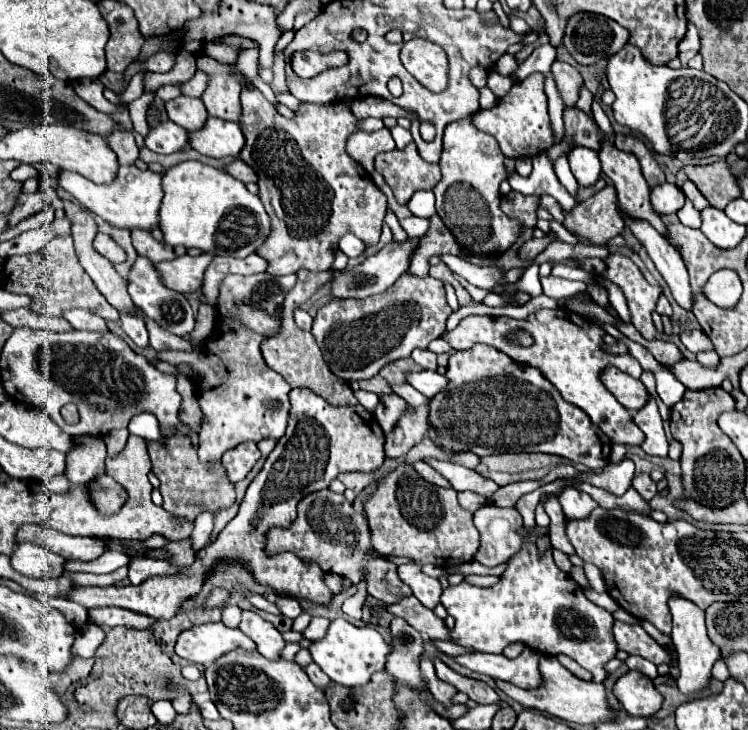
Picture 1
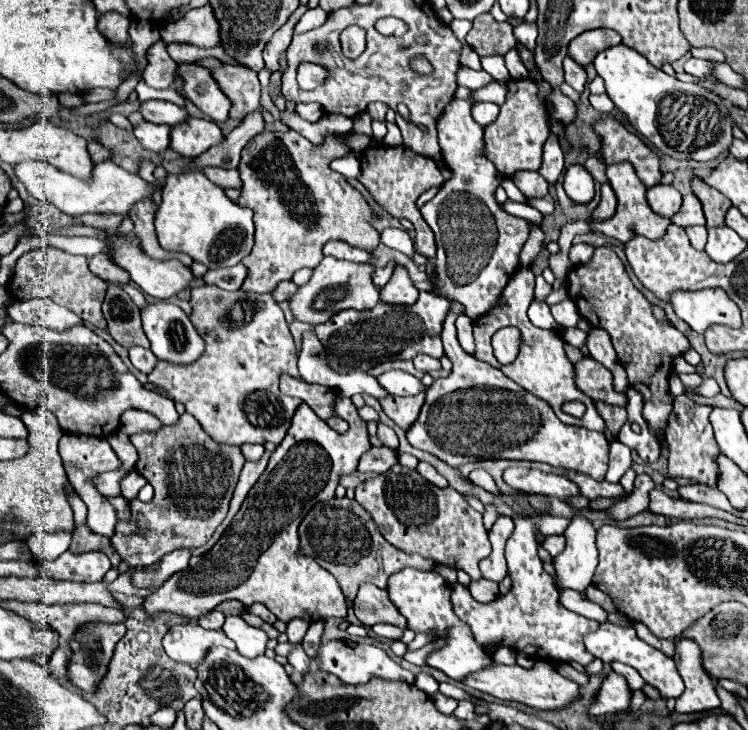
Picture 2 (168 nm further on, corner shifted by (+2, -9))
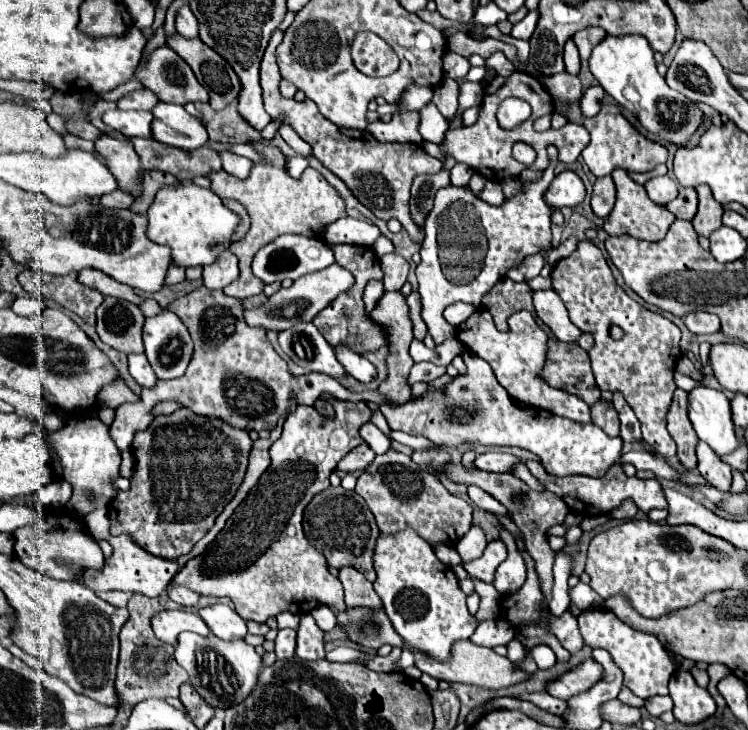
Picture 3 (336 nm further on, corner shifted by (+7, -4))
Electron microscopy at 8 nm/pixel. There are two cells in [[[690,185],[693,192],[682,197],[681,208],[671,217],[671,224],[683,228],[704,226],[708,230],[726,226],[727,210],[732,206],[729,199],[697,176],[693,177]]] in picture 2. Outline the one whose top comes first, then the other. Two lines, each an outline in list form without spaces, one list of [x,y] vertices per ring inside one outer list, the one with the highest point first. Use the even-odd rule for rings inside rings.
[[[694,176],[690,182],[692,193],[698,197],[702,203],[706,222],[704,227],[708,230],[712,227],[726,226],[726,214],[732,206],[729,199],[726,199],[717,189],[710,187],[701,178]]]
[[[694,193],[682,197],[681,208],[670,219],[671,224],[680,227],[704,226],[706,219],[702,208],[702,203]]]

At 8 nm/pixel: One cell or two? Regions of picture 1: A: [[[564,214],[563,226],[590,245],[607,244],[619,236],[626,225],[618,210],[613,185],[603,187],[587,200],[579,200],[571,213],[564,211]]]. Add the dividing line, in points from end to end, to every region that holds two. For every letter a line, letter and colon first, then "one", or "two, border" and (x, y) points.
A: one

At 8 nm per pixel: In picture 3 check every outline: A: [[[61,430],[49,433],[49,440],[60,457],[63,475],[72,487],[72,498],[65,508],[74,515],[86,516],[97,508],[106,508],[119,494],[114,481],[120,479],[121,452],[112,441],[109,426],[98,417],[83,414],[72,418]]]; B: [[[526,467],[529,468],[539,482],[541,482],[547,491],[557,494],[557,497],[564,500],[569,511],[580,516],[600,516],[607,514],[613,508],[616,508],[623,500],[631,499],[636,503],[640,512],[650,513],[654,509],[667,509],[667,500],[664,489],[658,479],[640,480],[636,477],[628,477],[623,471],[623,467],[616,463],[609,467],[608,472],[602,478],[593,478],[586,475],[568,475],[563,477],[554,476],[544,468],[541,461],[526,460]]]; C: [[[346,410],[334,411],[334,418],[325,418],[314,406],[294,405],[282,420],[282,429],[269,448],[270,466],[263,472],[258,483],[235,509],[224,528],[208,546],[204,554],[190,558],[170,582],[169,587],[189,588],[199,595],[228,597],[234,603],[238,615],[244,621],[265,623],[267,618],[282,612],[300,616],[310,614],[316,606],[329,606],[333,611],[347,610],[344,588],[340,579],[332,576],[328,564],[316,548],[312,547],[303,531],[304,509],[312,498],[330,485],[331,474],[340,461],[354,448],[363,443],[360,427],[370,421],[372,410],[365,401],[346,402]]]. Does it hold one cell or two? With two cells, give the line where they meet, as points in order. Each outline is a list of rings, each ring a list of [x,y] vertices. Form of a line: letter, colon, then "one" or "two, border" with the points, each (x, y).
A: one
B: one
C: one

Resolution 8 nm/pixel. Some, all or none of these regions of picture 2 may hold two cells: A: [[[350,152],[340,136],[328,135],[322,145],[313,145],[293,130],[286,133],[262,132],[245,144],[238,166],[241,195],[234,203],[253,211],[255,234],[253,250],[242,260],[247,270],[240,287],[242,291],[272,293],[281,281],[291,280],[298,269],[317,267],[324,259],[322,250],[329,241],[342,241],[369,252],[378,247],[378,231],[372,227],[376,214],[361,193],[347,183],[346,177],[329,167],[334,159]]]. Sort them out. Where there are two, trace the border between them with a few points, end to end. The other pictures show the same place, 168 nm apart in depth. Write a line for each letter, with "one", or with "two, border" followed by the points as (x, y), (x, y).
A: one

